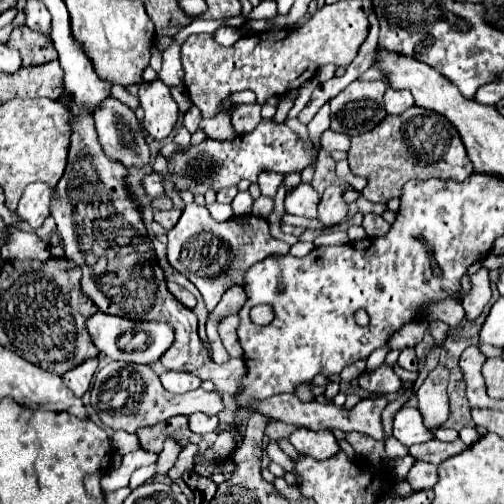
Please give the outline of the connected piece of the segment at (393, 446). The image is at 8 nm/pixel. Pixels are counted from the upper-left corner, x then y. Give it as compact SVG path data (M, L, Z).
M393 436L384 439L385 452L390 459L403 458L408 454L408 447L402 445Z

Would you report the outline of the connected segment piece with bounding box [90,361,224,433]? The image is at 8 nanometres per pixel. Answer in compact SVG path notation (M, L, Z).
M112 361L106 367L102 367L96 377L90 391L90 403L98 409L96 415L100 421L114 431L124 429L128 433L136 433L140 427L156 425L160 421L166 421L174 415L192 415L192 413L206 413L216 415L224 405L220 399L220 393L216 391L204 391L198 387L196 391L188 391L184 395L176 395L170 391L164 391L164 385L160 383L158 375L148 365L136 365L136 363L124 363L124 361Z

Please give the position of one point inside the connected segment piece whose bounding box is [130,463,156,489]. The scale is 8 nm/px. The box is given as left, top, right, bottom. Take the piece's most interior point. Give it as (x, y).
(143, 474)

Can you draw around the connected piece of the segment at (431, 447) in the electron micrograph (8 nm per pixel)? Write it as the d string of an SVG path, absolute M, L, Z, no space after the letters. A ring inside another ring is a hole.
M430 439L426 443L418 443L418 445L412 445L410 447L410 455L420 459L420 461L428 461L428 463L434 463L434 465L440 465L442 461L446 461L448 457L454 457L458 455L460 451L464 451L466 445L456 439L452 443L442 443L438 439Z

